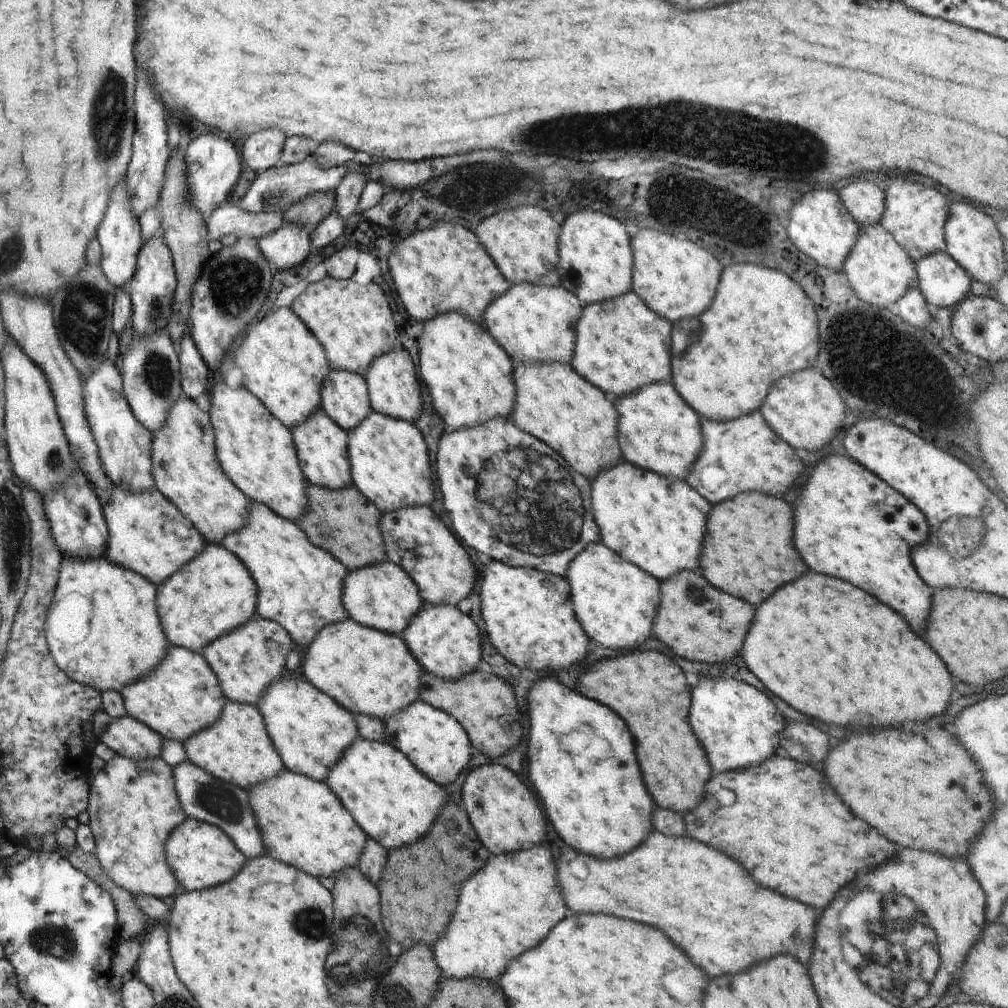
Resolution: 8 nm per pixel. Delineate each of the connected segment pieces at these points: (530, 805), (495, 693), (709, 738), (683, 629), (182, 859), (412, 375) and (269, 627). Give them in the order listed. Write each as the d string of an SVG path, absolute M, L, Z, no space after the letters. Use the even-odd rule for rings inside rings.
M485 764L470 771L462 784L462 800L478 838L492 855L528 850L545 837L545 821L538 801L503 765Z
M423 670L419 698L453 716L465 728L473 748L489 758L498 758L510 752L522 738L522 714L516 706L514 689L492 673L476 670L473 674L468 673L458 680L449 681Z
M733 678L706 680L694 688L689 722L716 772L745 771L780 754L781 732L786 718L768 696L755 687Z
M688 571L679 572L670 580L660 582L660 592L661 599L653 624L653 634L676 656L691 662L700 661L706 664L722 664L730 662L735 656L740 656L745 636L754 618L754 608L748 602L738 600L722 590L716 590L712 584L708 584L708 579L704 580L704 576Z
M186 817L167 838L165 858L175 880L188 891L199 891L232 881L248 860L217 826Z
M392 350L375 358L365 374L371 410L387 417L408 421L412 424L422 410L423 398L420 392L421 383L416 378L416 366L412 363L410 353L402 350Z
M255 614L246 624L206 645L200 653L214 671L228 701L257 706L267 688L288 673L286 656L294 645L280 624Z

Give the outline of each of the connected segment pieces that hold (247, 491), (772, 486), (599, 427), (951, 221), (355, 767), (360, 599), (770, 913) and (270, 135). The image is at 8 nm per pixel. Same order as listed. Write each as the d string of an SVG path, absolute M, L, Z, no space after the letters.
M217 384L211 396L208 411L215 434L216 454L225 475L253 502L265 504L282 518L298 521L307 510L307 484L301 471L298 455L289 428L272 416L272 413L246 388L231 389L226 384Z
M759 410L722 422L699 418L703 432L703 451L685 481L698 494L708 498L708 502L724 502L746 491L772 496L786 494L802 474L804 464L794 448L769 427Z
M570 363L514 364L513 381L516 396L511 420L520 430L544 442L547 450L554 450L556 456L562 456L566 460L572 471L584 475L590 482L602 471L623 460L617 437L619 416L612 398L581 377Z
M950 204L949 215L944 225L946 252L969 274L973 279L980 280L988 286L994 287L1006 274L1003 240L994 220L976 210L970 204Z
M358 736L345 750L341 759L330 769L325 782L352 815L358 826L389 851L401 849L420 840L431 828L440 809L451 801L445 787L422 774L404 753L385 741L371 741Z
M390 560L348 571L343 584L342 602L349 614L349 618L356 621L358 624L399 636L409 625L411 618L416 616L425 605L424 600L419 595L417 584L400 565L394 564Z
M652 830L640 848L614 860L598 860L566 848L566 862L562 856L558 860L558 880L566 906L574 912L602 912L654 926L662 930L676 946L680 946L688 958L710 976L740 974L756 962L768 960L776 954L792 954L802 964L808 964L815 947L815 930L820 918L818 910L756 884L752 878L748 878L744 868L736 864L736 860L690 837L666 836Z
M268 129L251 134L239 148L241 162L256 173L262 173L270 167L280 167L281 152L287 136L277 129Z

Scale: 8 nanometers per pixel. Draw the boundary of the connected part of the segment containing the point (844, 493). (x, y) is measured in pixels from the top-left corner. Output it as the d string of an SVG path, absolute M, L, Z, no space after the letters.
M831 455L812 470L812 475L796 504L796 548L814 572L822 572L826 576L836 576L852 582L864 592L876 596L894 612L900 612L900 616L910 624L912 630L920 634L925 632L934 589L917 573L914 562L918 558L913 552L914 548L928 544L932 528L927 523L924 513L920 512L912 501L849 456Z

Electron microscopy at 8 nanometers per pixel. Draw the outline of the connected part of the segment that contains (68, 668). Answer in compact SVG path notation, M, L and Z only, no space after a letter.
M104 556L91 559L80 559L79 557L66 557L63 559L62 572L59 574L58 586L55 588L54 602L47 614L46 637L50 646L51 655L57 664L72 680L80 684L87 684L89 687L102 691L120 691L122 687L136 683L140 678L144 678L151 670L154 670L165 660L171 644L166 638L161 627L161 618L157 612L157 587L154 583L143 577L140 573L124 568L120 565L112 564Z

